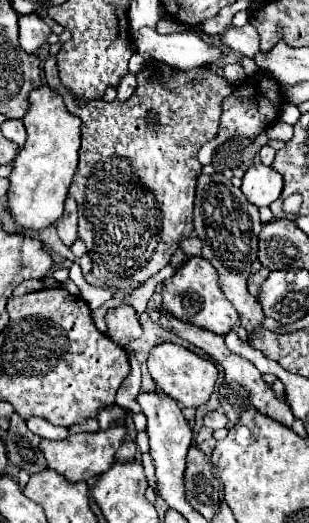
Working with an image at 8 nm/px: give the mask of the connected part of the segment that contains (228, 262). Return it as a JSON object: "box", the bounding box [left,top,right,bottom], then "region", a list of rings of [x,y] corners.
{"box":[193,172,263,332],"region":[[[213,172],[211,176],[201,174],[197,178],[193,226],[203,242],[201,256],[207,258],[217,270],[221,290],[225,298],[233,304],[233,308],[237,308],[241,326],[247,332],[261,328],[261,320],[263,320],[261,306],[255,300],[255,296],[249,296],[247,292],[247,276],[251,274],[251,264],[257,258],[257,232],[261,232],[263,228],[257,206],[249,204],[241,188],[235,188],[231,180],[227,180],[223,174],[219,172]]]}

